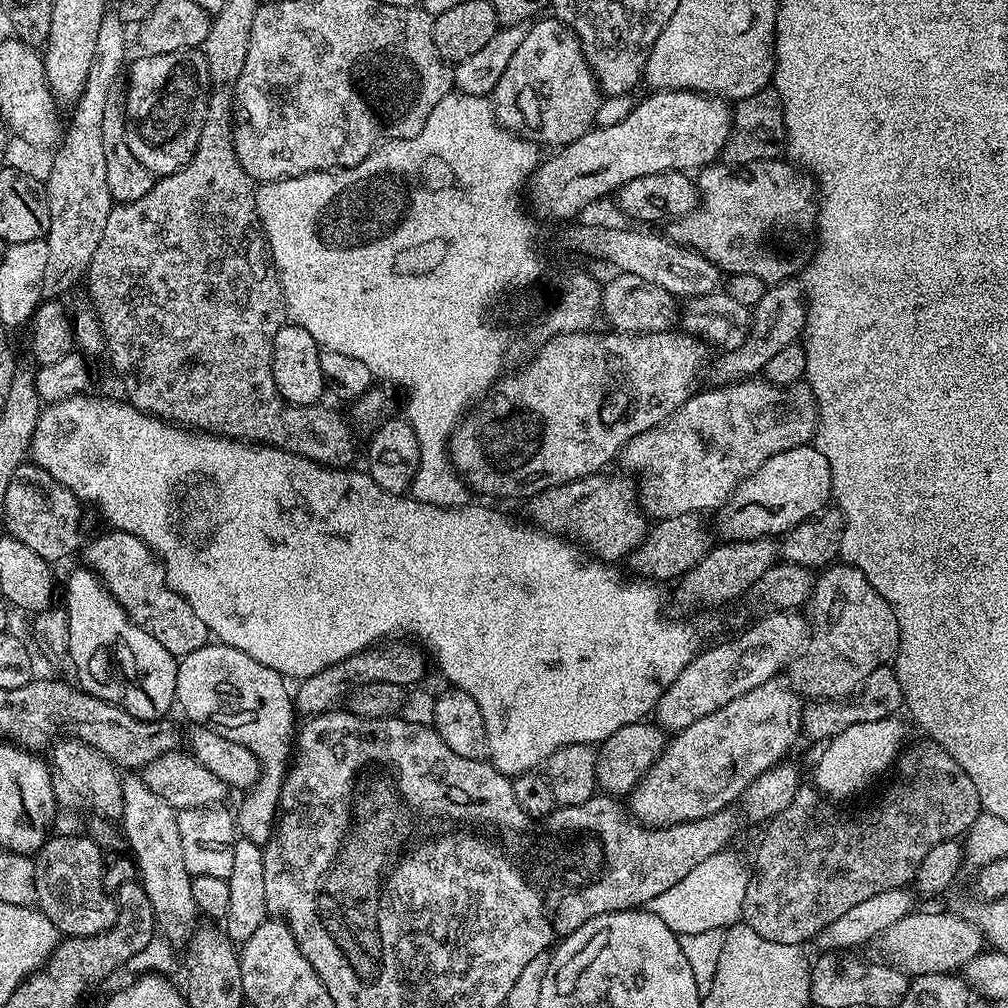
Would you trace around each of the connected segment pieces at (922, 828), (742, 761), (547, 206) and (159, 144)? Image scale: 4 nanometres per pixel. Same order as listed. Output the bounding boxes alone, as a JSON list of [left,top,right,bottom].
[[742,738,982,945],[627,679,804,826],[526,88,732,221],[122,48,211,178]]

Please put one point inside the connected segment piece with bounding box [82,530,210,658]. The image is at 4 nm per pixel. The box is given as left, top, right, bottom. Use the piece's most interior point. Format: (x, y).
(135, 576)

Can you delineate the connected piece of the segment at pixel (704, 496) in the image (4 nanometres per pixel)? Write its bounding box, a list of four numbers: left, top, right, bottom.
[619,378,820,521]

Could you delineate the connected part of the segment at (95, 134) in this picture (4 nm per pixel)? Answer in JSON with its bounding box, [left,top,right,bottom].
[44,10,128,298]

